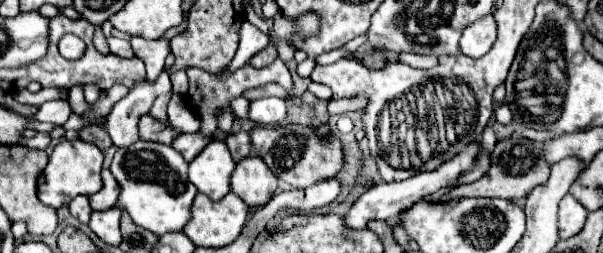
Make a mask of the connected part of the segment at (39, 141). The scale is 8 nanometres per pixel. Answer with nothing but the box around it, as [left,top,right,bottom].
[22,132,50,150]

